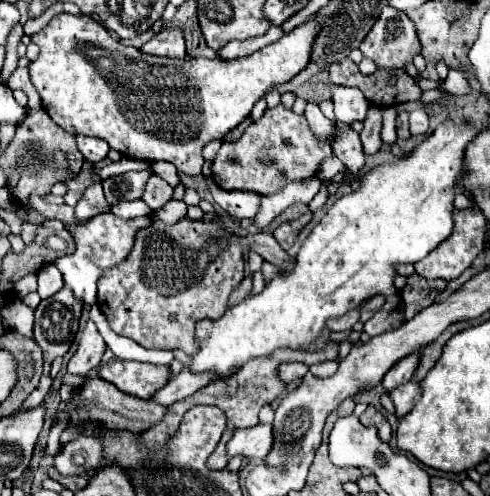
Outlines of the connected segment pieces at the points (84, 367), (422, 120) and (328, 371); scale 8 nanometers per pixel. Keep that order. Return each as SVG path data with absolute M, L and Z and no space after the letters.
M90 320L82 332L78 352L68 362L68 374L84 374L84 376L90 374L100 364L104 350L106 350L106 344L96 324Z
M416 108L410 112L410 132L414 136L428 132L428 114L422 108Z
M320 362L320 364L316 364L316 366L310 366L310 372L312 372L314 376L318 376L318 378L328 378L328 376L332 376L336 370L338 370L338 364L336 364L336 362Z

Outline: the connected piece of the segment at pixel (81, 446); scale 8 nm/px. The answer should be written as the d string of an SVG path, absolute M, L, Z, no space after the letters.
M80 436L68 442L56 456L54 466L62 476L76 476L92 470L102 460L102 442L96 436Z

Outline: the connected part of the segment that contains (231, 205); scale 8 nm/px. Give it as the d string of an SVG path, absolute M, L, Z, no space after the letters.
M206 176L206 184L210 194L214 196L216 204L220 204L230 216L234 216L236 220L242 218L254 218L260 206L260 196L254 192L240 192L240 190L222 190L218 188L210 176Z

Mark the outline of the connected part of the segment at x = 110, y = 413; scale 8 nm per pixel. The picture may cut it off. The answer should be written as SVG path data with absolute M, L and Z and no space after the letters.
M96 376L88 378L86 384L76 392L74 400L68 402L68 404L62 402L58 410L60 412L62 410L70 412L70 416L72 416L70 424L78 424L80 420L96 420L96 422L102 422L108 428L130 430L130 432L136 432L136 434L140 434L140 432L148 430L150 426L158 424L166 414L164 406L154 404L152 400L142 400L142 398L134 398L130 394L124 394L114 384L110 384L110 382L102 380L102 378L96 378Z

